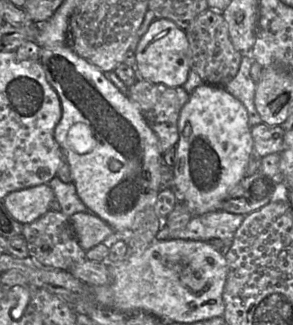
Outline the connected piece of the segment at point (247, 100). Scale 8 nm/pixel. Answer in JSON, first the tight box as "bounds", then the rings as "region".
{"bounds":[224,51,263,127],"region":[[[251,51],[250,53],[244,53],[236,76],[224,86],[229,93],[238,98],[246,107],[251,127],[263,123],[254,102],[257,84],[250,74],[253,63],[254,59]]]}

